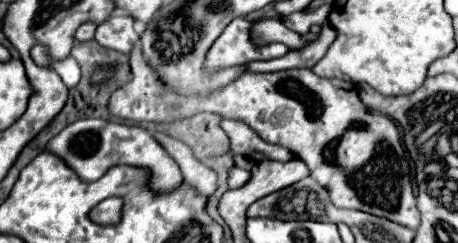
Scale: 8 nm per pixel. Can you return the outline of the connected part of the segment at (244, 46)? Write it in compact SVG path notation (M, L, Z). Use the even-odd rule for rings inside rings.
M234 18L210 48L206 56L206 70L214 72L218 68L240 66L252 60L272 60L288 52L288 46L284 44L268 44L262 48L254 46L250 42L250 30L253 25L253 21Z

